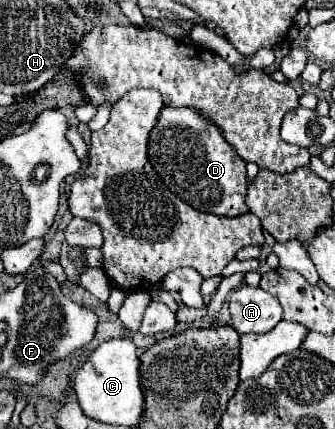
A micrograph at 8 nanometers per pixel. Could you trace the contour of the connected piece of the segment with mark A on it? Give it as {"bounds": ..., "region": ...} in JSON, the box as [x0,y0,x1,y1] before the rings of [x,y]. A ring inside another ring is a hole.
{"bounds":[229,285,281,333],"region":[[[239,285],[229,295],[229,313],[233,329],[243,333],[267,333],[281,321],[279,301],[261,287]]]}

